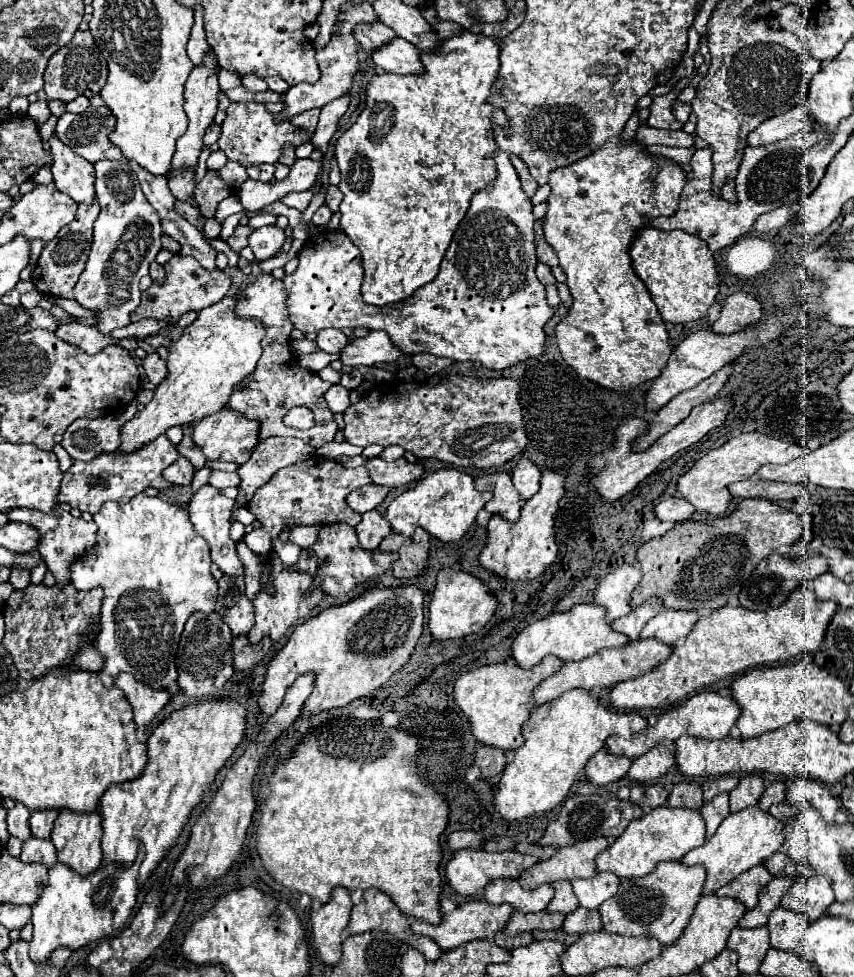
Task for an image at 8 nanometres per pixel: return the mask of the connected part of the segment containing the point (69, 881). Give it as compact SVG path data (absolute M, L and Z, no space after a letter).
M141 849L133 865L117 867L117 863L101 865L91 875L79 875L65 863L53 863L49 867L49 883L43 887L39 899L33 907L33 939L29 957L33 961L43 961L57 947L65 945L69 949L79 949L91 941L101 941L117 935L121 925L129 921L131 909L137 899L137 877L141 865Z

